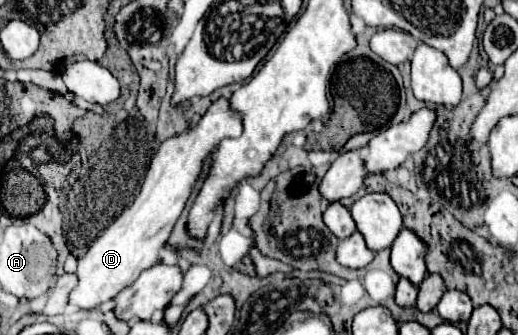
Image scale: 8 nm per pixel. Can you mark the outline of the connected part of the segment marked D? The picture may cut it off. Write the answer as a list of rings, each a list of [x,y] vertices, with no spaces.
[[[218,100],[192,130],[162,142],[151,160],[150,170],[136,200],[104,230],[96,242],[92,242],[88,252],[78,258],[78,284],[70,292],[68,304],[78,310],[102,306],[120,290],[132,286],[142,270],[152,268],[158,262],[158,252],[168,240],[176,220],[184,210],[188,194],[200,176],[204,156],[212,154],[214,146],[218,146],[222,138],[238,134],[242,134],[242,122],[238,122],[238,114],[228,108],[228,100]]]

